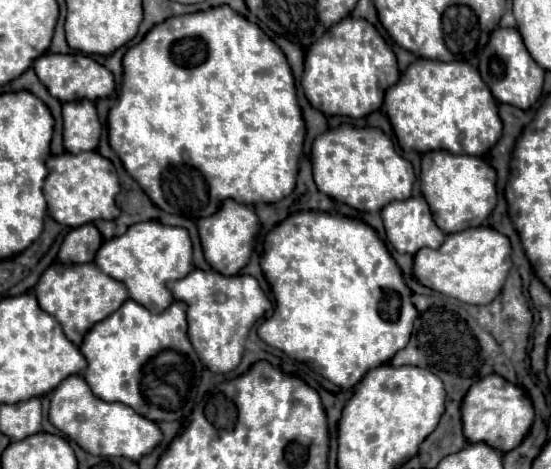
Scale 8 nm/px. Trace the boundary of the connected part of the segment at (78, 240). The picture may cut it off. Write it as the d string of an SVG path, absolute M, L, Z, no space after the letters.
M85 224L79 228L73 228L57 254L57 260L61 264L85 264L85 262L93 262L99 246L101 246L103 238L99 234L99 230L93 224Z

